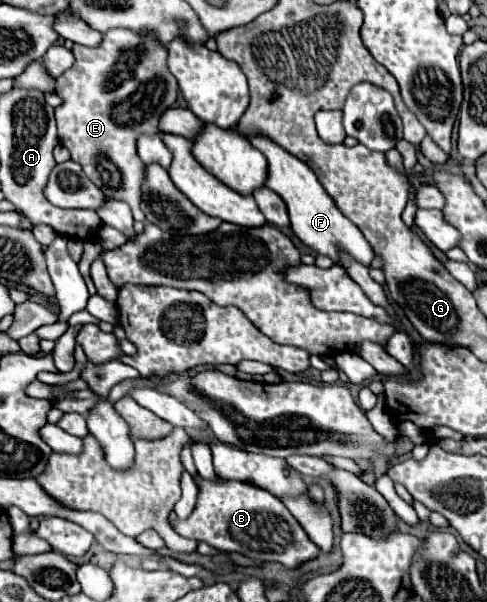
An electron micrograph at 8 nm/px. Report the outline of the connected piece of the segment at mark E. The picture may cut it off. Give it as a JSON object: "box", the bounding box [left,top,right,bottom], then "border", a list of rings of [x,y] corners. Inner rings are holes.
{"box":[56,28,178,222],"border":[[[114,28],[102,34],[102,44],[94,48],[74,44],[72,54],[72,68],[56,80],[56,94],[62,98],[62,104],[56,108],[60,144],[68,148],[72,160],[82,166],[84,174],[106,196],[124,200],[128,206],[132,206],[134,220],[144,222],[144,212],[140,210],[140,186],[144,182],[144,164],[136,154],[136,138],[140,134],[156,134],[162,112],[176,102],[178,84],[166,64],[168,52],[152,36],[142,36],[122,28]]]}

